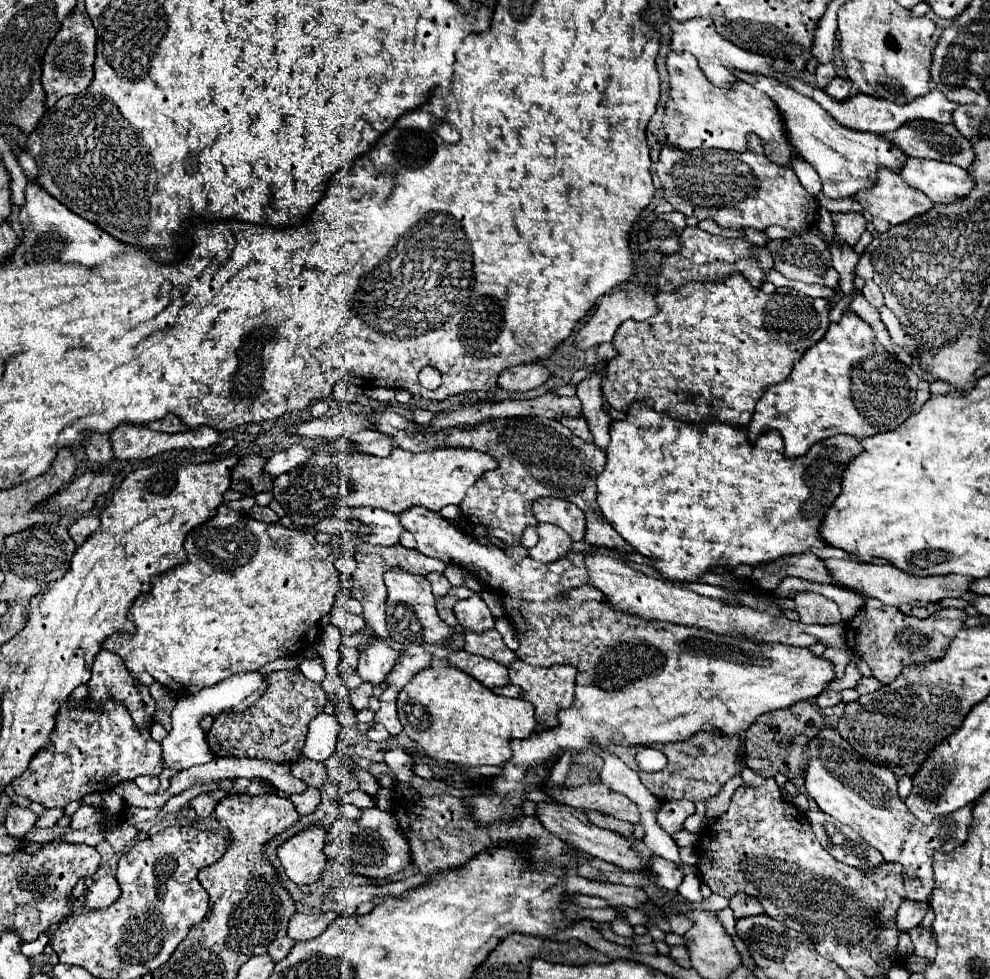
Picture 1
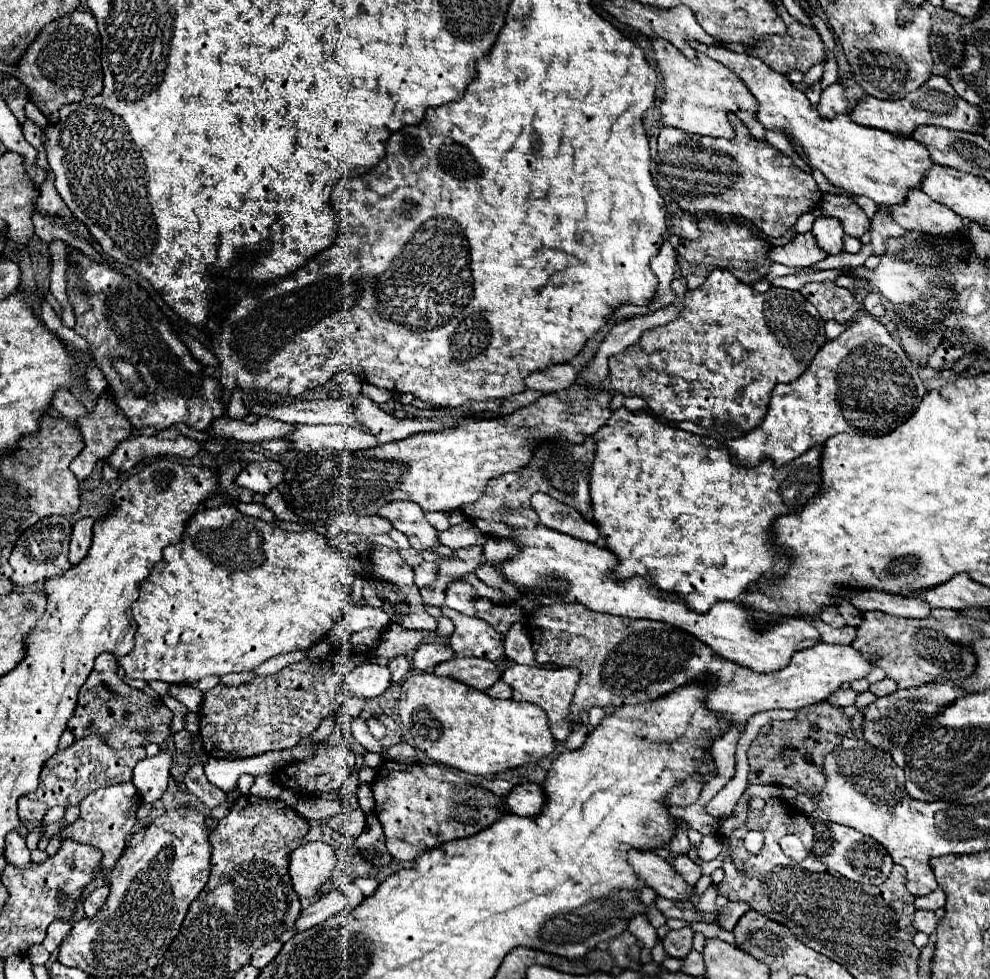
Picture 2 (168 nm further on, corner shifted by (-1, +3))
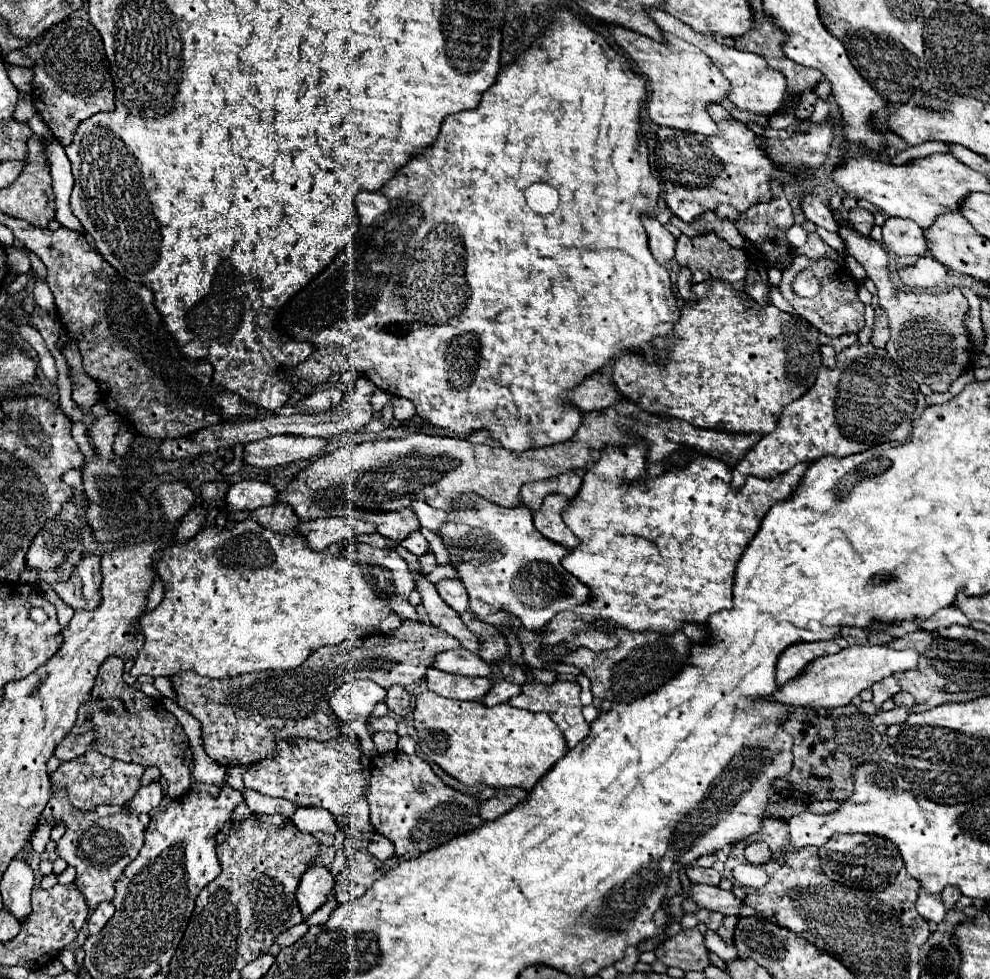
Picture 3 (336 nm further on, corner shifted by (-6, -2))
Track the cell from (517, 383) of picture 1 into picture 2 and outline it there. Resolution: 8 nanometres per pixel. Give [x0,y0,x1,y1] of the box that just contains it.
[525,364,577,394]

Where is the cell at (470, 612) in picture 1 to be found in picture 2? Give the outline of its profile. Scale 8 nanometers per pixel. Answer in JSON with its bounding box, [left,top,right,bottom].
[447,582,477,616]

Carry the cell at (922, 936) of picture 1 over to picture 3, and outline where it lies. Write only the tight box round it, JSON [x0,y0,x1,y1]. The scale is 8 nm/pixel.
[916,889,946,923]

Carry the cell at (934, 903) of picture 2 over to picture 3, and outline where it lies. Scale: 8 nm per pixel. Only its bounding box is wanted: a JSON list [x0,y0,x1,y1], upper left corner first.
[942,887,962,909]

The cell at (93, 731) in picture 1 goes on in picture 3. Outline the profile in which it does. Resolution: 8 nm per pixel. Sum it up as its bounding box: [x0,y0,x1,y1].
[50,751,144,811]

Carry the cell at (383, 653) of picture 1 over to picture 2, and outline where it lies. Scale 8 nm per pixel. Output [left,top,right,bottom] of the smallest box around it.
[341,664,391,698]

